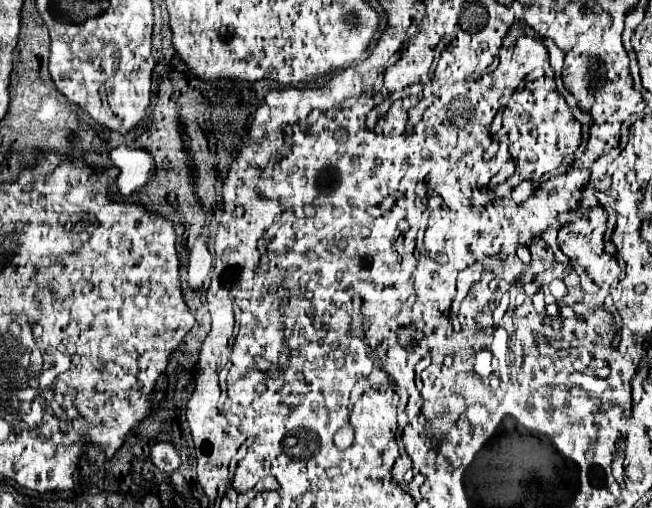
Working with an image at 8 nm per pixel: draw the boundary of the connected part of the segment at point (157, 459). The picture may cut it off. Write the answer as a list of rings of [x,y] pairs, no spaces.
[[[162,441],[162,443],[153,445],[152,451],[150,451],[150,459],[164,473],[172,473],[172,471],[176,471],[180,467],[180,455],[176,453],[172,443]]]

